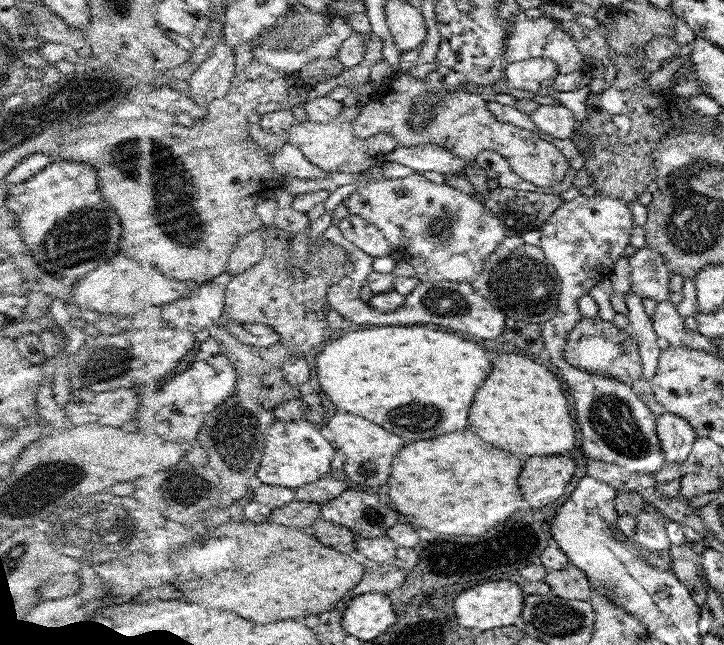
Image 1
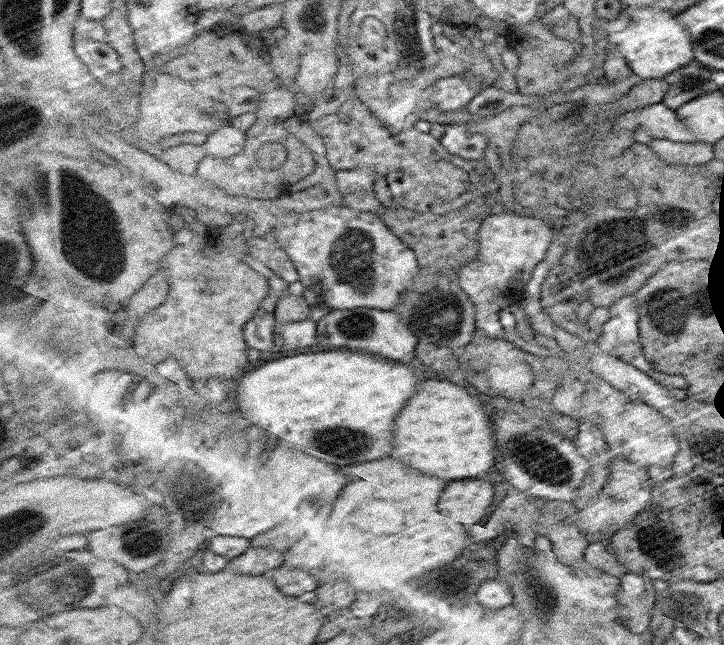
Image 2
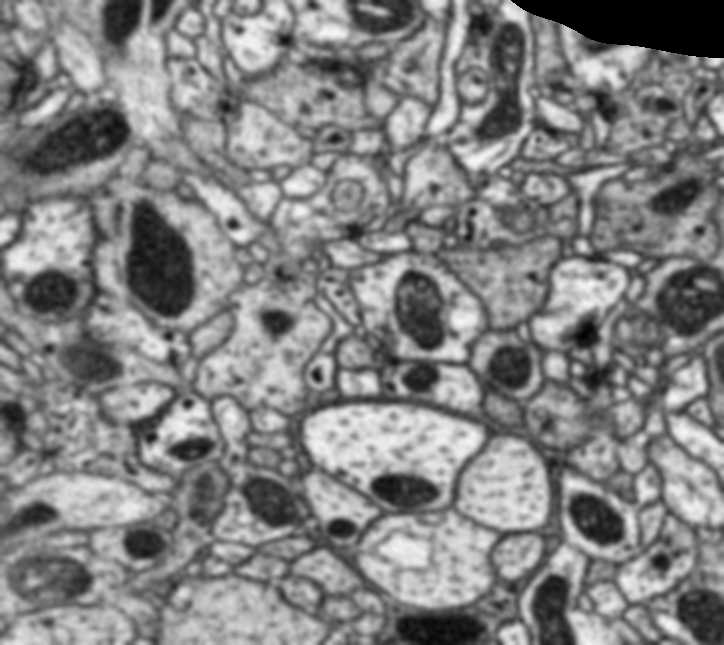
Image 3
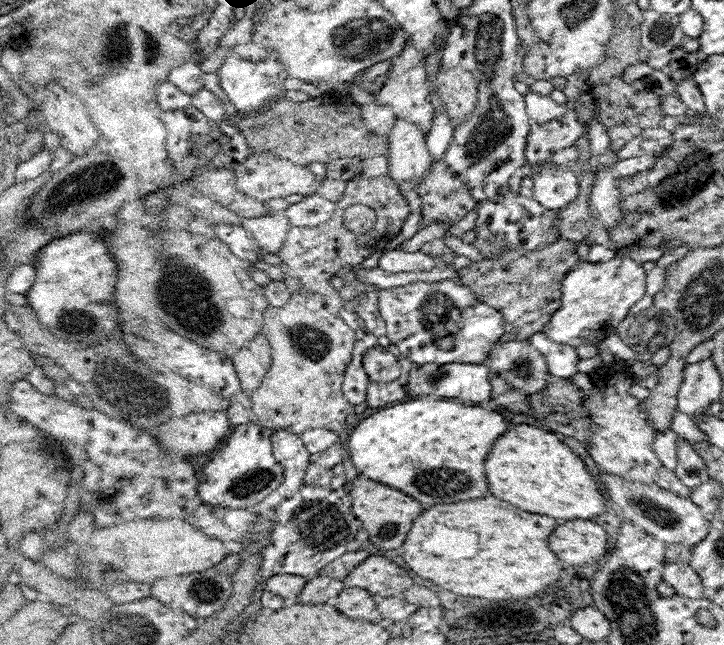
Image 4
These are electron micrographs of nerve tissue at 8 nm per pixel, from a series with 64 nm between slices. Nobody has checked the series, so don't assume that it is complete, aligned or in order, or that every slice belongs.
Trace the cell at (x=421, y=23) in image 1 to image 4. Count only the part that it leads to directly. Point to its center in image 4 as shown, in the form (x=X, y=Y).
(x=408, y=159)

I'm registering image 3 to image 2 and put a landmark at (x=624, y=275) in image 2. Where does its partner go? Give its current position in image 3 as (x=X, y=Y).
(x=697, y=323)

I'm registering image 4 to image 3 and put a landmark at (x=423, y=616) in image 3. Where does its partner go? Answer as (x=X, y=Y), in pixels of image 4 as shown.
(x=480, y=604)

